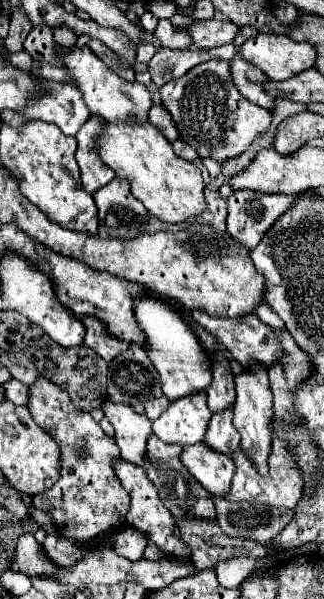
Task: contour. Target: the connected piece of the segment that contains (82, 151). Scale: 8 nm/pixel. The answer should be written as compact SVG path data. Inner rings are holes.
M93 115L75 135L79 143L75 151L75 159L81 171L81 185L91 195L103 185L107 185L111 179L115 179L113 169L109 169L107 165L101 165L101 159L97 157L97 149L93 149L93 139L97 137L97 133L101 133L101 119Z

